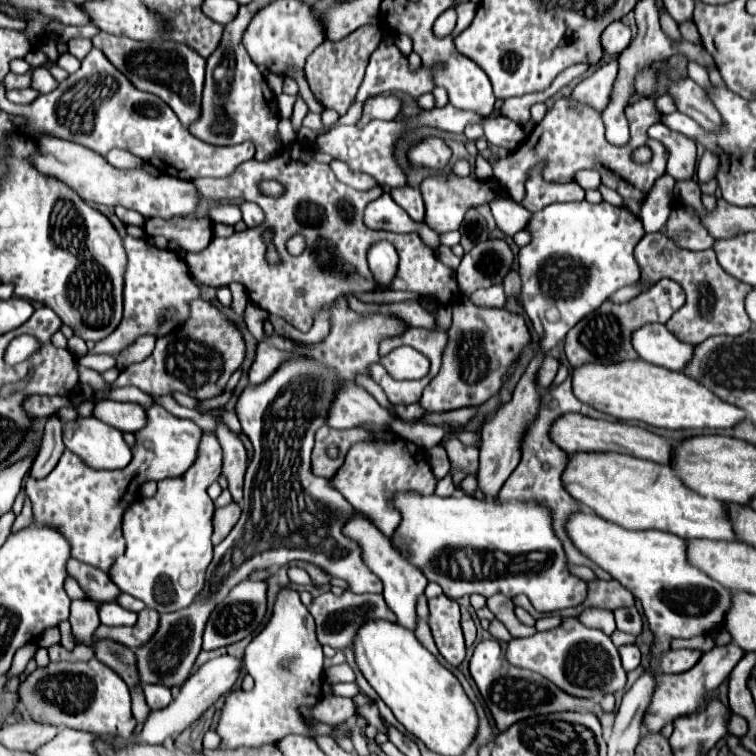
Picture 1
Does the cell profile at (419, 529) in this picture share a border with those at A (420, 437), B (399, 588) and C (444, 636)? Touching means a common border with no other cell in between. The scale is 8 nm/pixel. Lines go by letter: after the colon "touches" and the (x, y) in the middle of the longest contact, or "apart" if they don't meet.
A: apart
B: touches (418, 567)
C: touches (449, 596)

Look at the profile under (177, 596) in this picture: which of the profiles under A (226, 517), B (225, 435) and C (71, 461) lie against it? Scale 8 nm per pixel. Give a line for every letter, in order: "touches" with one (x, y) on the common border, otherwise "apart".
A: touches (213, 527)
B: touches (221, 450)
C: touches (122, 532)

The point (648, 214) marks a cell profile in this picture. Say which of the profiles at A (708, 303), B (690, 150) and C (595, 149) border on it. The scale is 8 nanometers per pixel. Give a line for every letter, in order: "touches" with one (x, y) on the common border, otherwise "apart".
A: touches (654, 232)
B: touches (671, 176)
C: touches (648, 193)

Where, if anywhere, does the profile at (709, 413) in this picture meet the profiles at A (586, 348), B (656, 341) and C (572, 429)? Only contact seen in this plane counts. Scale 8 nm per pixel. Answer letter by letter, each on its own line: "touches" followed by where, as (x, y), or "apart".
A: touches (606, 365)
B: touches (660, 365)
C: touches (625, 421)

